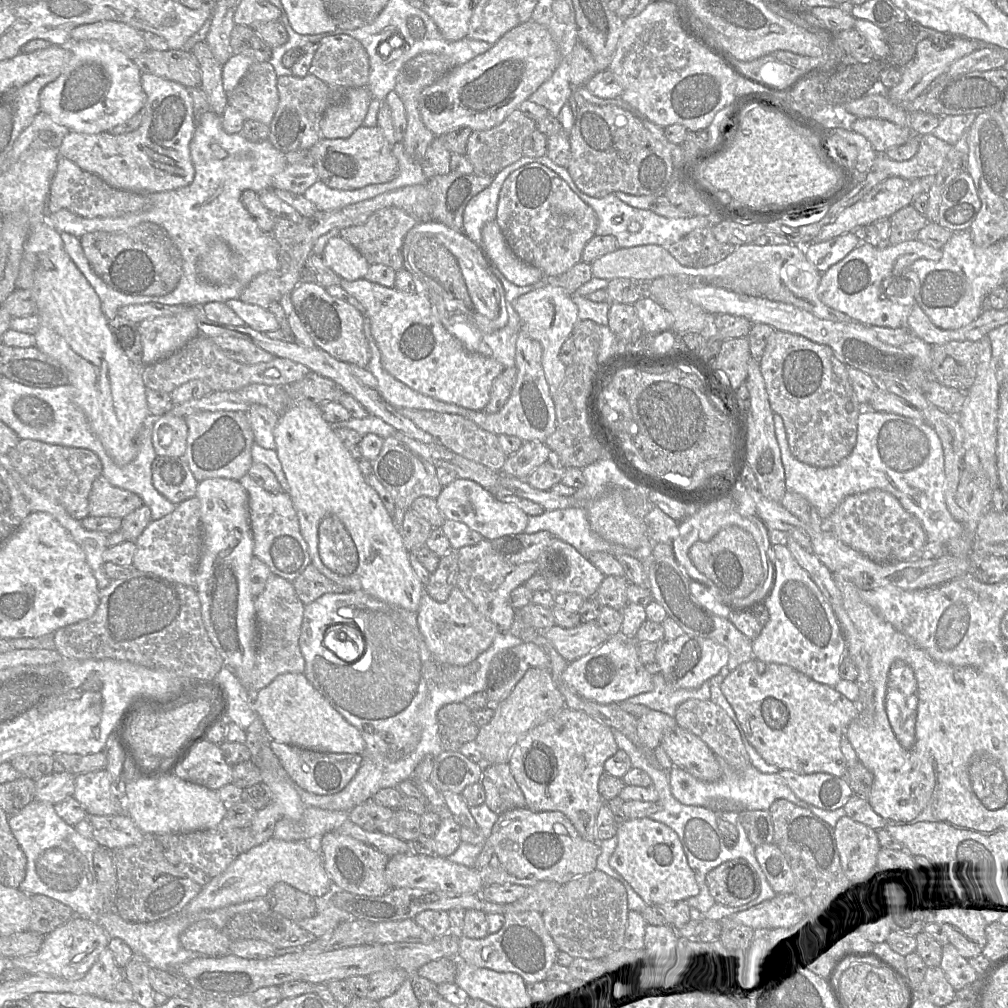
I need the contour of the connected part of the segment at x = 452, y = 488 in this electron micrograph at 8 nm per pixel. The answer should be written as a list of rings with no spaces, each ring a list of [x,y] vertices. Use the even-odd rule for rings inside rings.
[[[456,478],[443,487],[436,502],[445,519],[465,523],[490,541],[506,535],[524,533],[528,525],[529,516],[522,509],[500,501],[492,492],[469,479]]]

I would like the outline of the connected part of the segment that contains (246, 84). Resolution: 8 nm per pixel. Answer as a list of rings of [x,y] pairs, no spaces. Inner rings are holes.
[[[254,62],[237,86],[227,93],[228,105],[247,119],[270,126],[279,104],[277,75],[269,62]]]

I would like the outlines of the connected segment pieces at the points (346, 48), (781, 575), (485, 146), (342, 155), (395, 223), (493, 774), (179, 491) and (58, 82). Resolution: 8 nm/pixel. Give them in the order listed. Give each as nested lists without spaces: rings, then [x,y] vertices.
[[[349,35],[326,36],[312,58],[309,73],[333,87],[367,87],[369,56],[363,45]]]
[[[771,545],[770,559],[775,563],[776,582],[764,605],[769,612],[769,621],[760,635],[752,641],[753,658],[765,663],[790,666],[817,683],[835,688],[841,681],[839,669],[843,658],[847,656],[847,646],[831,605],[808,573],[794,559],[787,546]]]
[[[518,109],[511,112],[498,126],[489,130],[472,131],[465,156],[473,166],[473,173],[479,176],[496,176],[505,167],[518,161],[523,155],[523,142],[535,130],[536,122]]]
[[[362,125],[348,138],[321,138],[309,150],[318,178],[333,189],[356,190],[371,184],[383,184],[395,179],[399,173],[399,163],[391,145],[377,126]]]
[[[397,207],[382,208],[364,223],[340,229],[339,236],[350,243],[366,259],[369,265],[383,264],[394,271],[403,268],[402,245],[407,233],[418,221]]]
[[[508,763],[483,765],[480,784],[485,791],[484,803],[497,815],[516,808],[526,808],[525,797]]]
[[[157,456],[152,463],[152,483],[155,489],[174,505],[196,496],[198,481],[186,459]]]
[[[98,40],[71,41],[59,46],[70,50],[71,59],[54,81],[40,92],[40,111],[69,129],[96,134],[110,131],[136,115],[145,105],[142,72],[134,60],[108,43]]]

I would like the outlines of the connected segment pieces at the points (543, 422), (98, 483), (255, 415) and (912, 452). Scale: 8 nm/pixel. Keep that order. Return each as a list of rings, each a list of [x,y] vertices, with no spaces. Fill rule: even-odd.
[[[519,332],[516,341],[515,366],[517,378],[505,405],[495,414],[470,410],[465,418],[482,429],[496,435],[519,437],[523,442],[544,442],[557,428],[554,403],[542,367],[542,346],[524,332]]]
[[[101,474],[93,482],[88,498],[89,516],[125,516],[143,505],[136,494],[111,485]]]
[[[251,404],[247,417],[254,434],[254,443],[264,449],[276,450],[273,432],[279,416],[266,406]]]
[[[866,408],[858,416],[857,442],[851,454],[835,466],[817,468],[800,462],[792,455],[783,419],[776,413],[773,419],[785,470],[786,490],[805,497],[824,523],[827,523],[830,515],[848,496],[882,490],[892,494],[906,511],[918,519],[926,534],[927,544],[945,546],[964,533],[963,524],[953,518],[946,506],[944,451],[938,434],[926,421]]]

